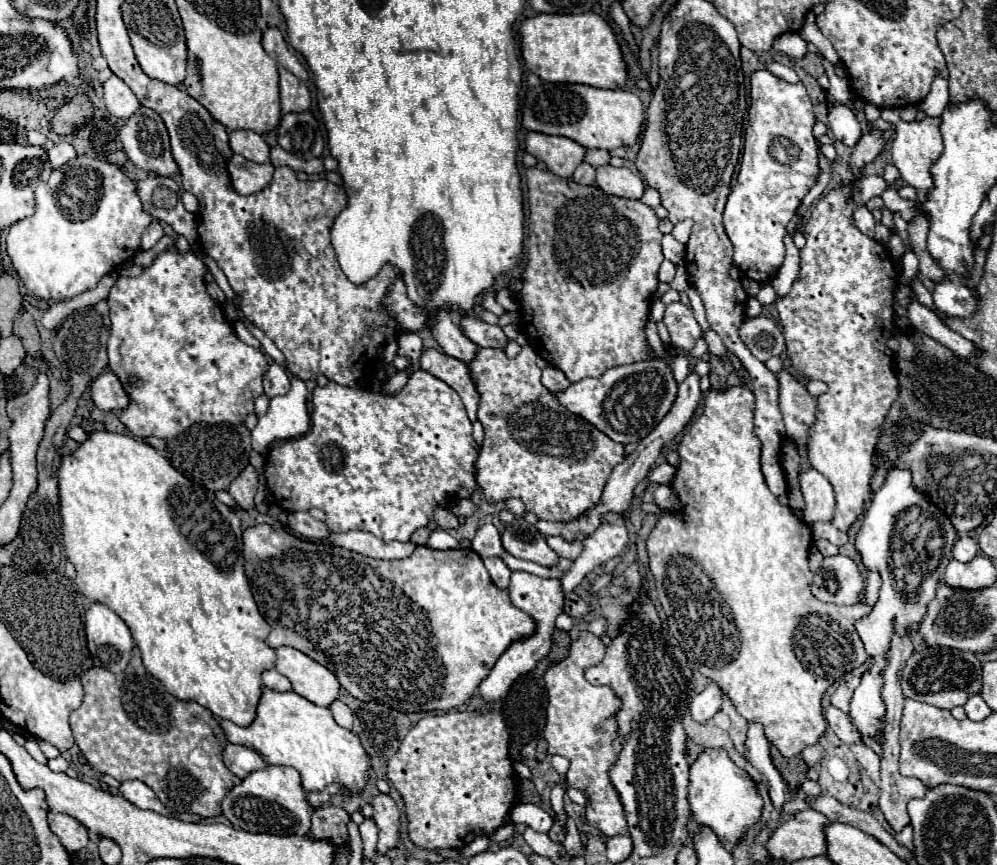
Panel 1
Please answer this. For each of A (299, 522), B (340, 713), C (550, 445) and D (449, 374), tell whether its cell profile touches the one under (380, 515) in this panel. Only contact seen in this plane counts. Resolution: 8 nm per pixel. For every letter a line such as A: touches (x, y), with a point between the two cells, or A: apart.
A: touches (298, 511)
B: apart
C: touches (475, 468)
D: touches (451, 387)

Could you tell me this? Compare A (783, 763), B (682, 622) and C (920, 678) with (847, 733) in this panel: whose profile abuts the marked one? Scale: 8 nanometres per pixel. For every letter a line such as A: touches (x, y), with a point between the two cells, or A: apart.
A: apart
B: touches (825, 718)
C: apart

